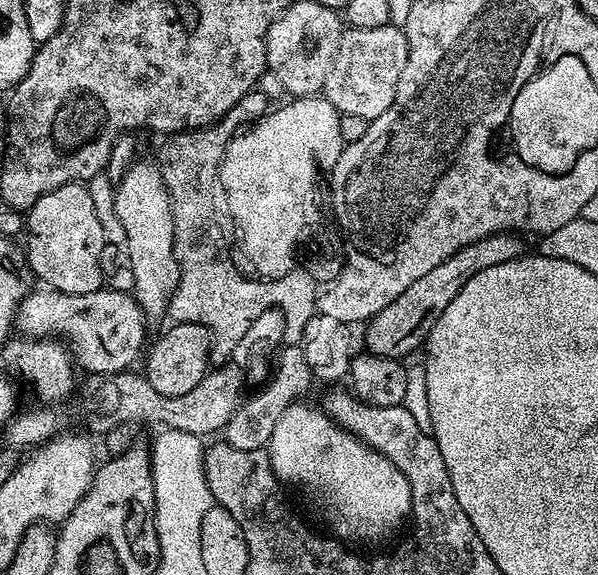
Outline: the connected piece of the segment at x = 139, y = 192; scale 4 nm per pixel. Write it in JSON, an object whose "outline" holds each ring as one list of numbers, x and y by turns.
{"outline":[[135,159,122,173,114,192,114,216,126,239,126,256,130,259,130,276,134,279,134,301,142,308,147,321,154,322,167,315,170,298,180,282,180,261,174,253,170,195,164,186,161,167,150,160]]}

